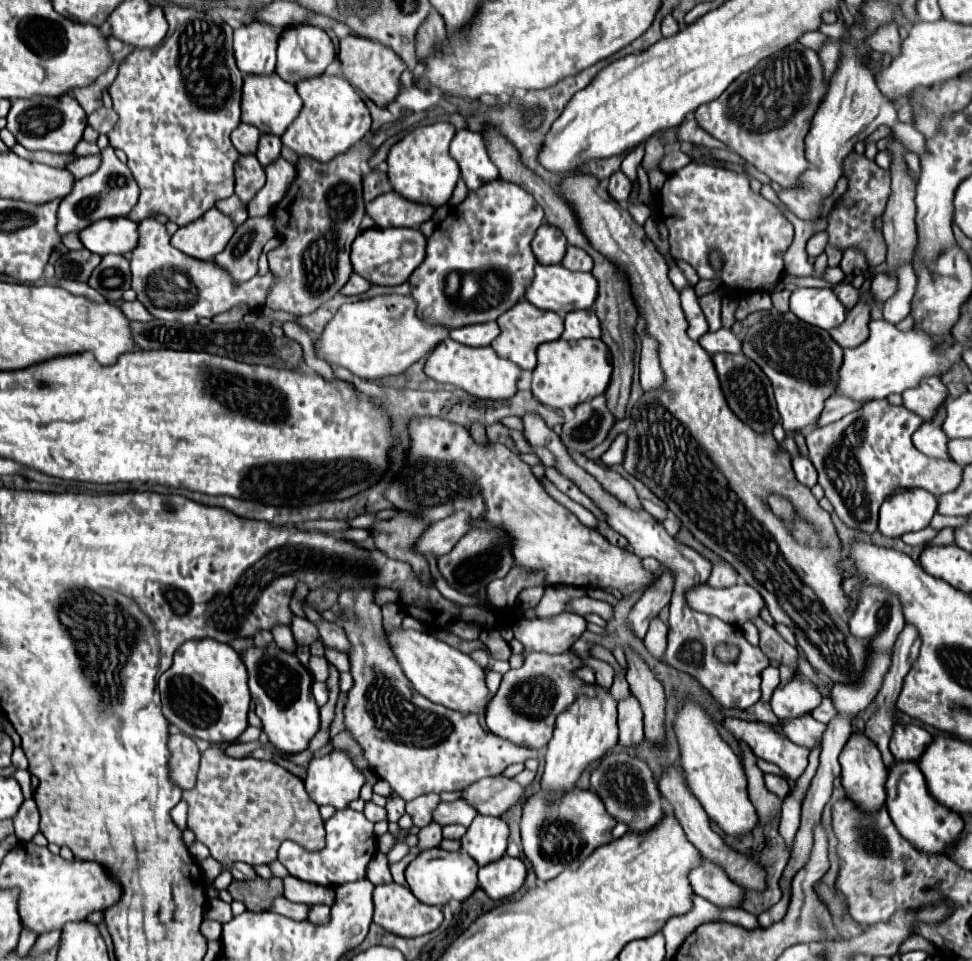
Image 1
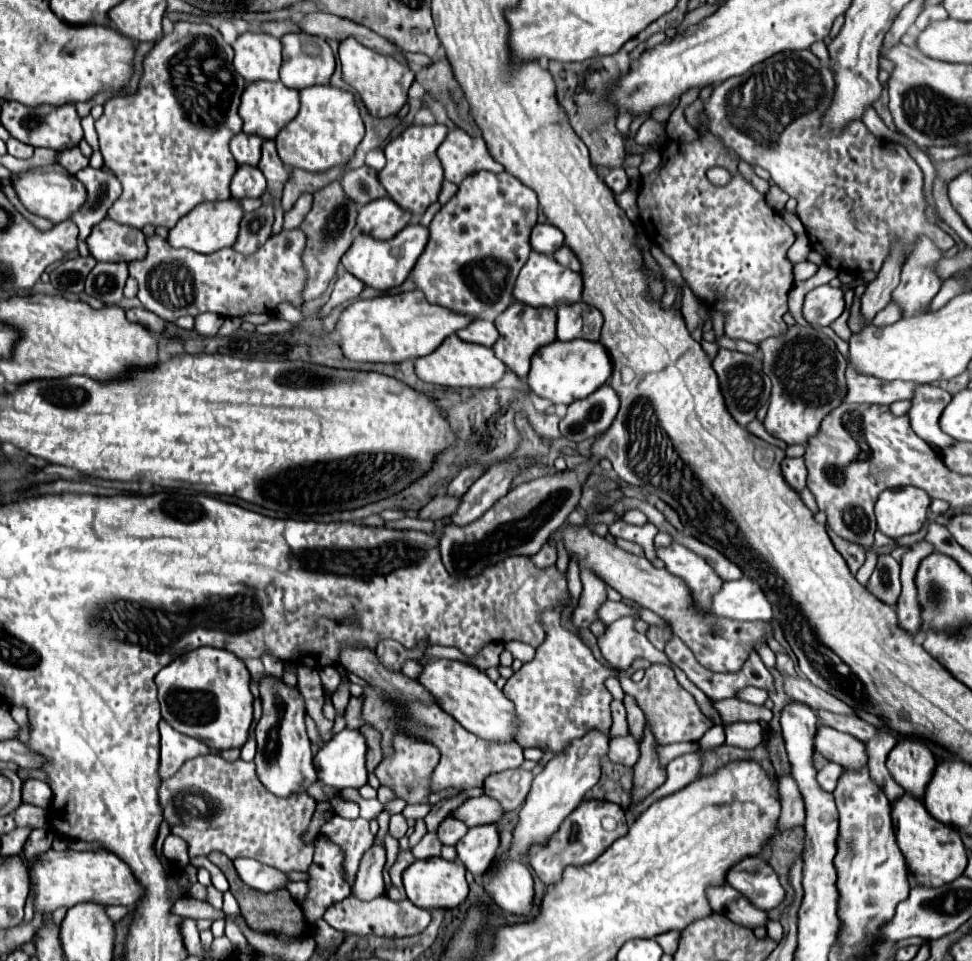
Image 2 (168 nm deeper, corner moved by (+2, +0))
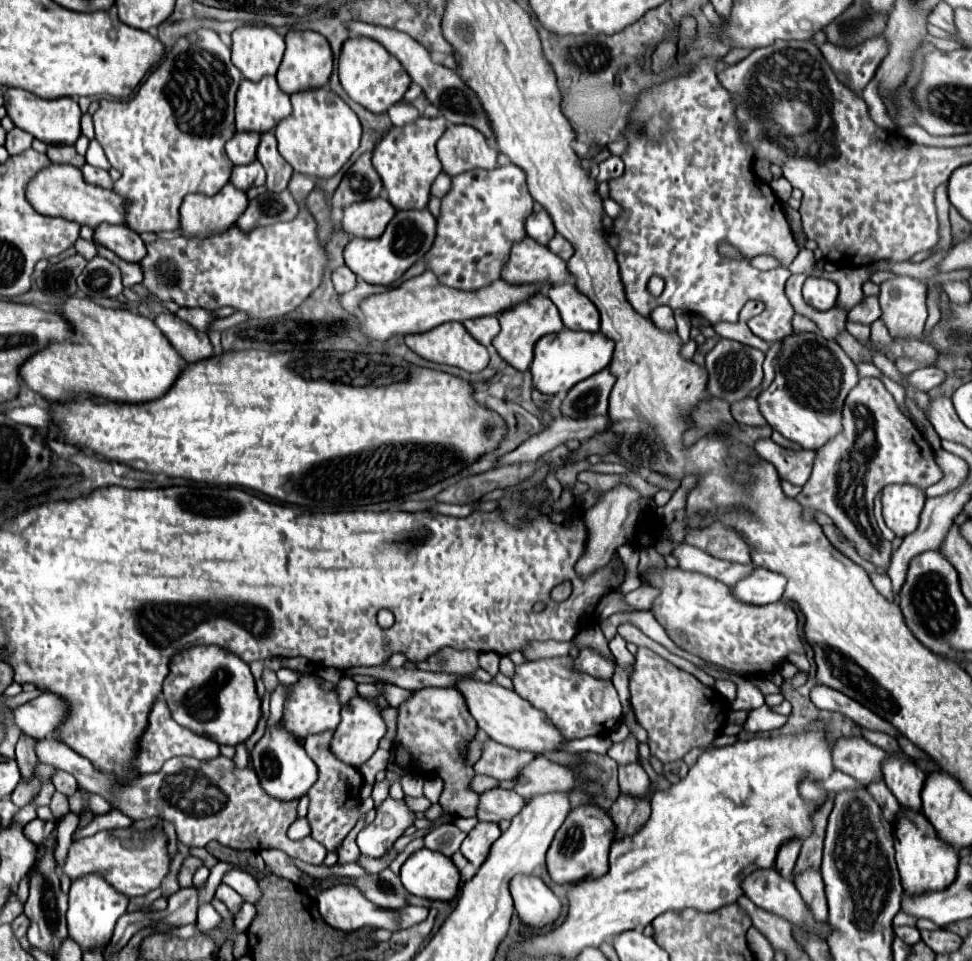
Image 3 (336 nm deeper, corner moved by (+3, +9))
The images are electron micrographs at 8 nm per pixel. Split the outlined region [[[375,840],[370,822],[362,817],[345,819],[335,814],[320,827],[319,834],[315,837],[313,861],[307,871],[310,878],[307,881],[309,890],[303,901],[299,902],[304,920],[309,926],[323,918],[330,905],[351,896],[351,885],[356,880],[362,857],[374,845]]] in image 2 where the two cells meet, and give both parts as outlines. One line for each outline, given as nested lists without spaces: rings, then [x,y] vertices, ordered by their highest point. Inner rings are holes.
[[[335,814],[320,827],[318,835],[326,837],[342,850],[342,869],[346,882],[351,886],[356,880],[362,857],[376,840],[370,822],[362,817],[345,819]]]
[[[322,835],[315,837],[315,851],[313,861],[308,868],[308,893],[302,902],[299,902],[303,910],[304,920],[311,926],[317,919],[323,918],[326,909],[333,903],[338,903],[351,896],[351,886],[346,882],[345,872],[342,869],[343,854],[340,847]]]

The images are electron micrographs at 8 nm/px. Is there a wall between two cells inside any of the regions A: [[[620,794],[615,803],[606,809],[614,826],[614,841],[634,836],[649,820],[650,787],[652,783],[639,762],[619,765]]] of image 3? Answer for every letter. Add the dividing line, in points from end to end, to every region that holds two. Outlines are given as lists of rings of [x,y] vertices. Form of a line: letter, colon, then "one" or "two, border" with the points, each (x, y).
A: two, border (622, 794), (630, 795), (636, 799), (648, 800)

